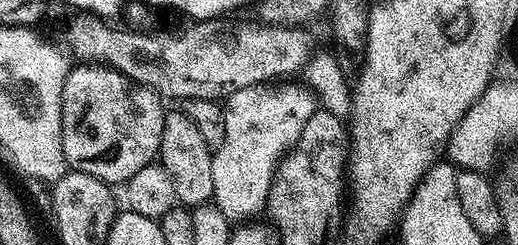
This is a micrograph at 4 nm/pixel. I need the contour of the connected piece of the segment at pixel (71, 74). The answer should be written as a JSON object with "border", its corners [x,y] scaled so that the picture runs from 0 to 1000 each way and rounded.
{"border":[[[154,261],[133,282],[127,343],[120,359],[120,620],[133,682],[210,751],[247,743],[259,702],[303,657],[319,461],[320,433],[307,384],[288,351],[251,331],[236,310],[236,294],[216,286],[210,269]]]}

